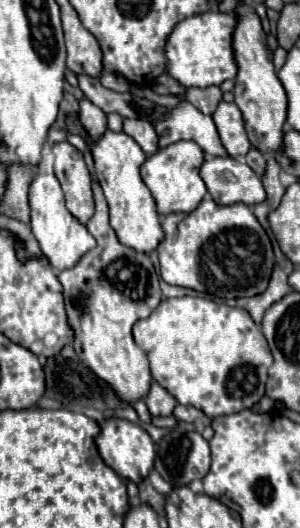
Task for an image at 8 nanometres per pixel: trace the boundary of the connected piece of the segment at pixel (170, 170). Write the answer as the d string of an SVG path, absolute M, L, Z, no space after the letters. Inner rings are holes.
M174 142L162 150L158 150L154 156L150 156L144 166L140 168L142 180L152 192L158 212L170 214L170 212L192 212L202 198L206 196L206 184L200 178L200 166L204 164L204 152L194 142Z

